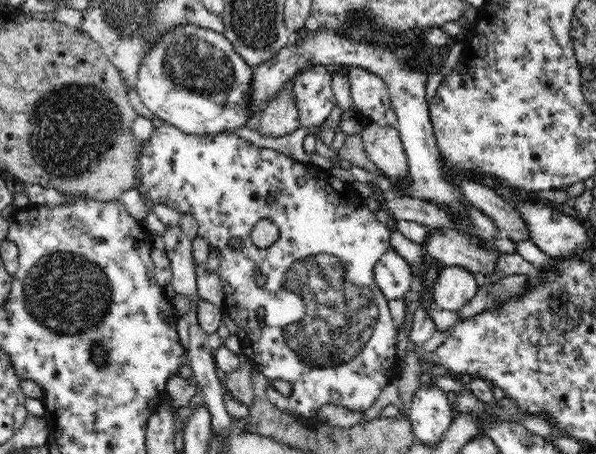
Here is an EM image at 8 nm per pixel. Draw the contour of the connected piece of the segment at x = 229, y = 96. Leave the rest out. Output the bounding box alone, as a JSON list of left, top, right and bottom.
[135,21,255,135]

